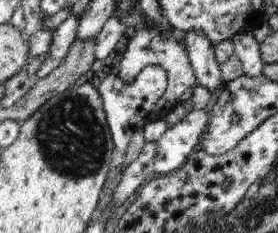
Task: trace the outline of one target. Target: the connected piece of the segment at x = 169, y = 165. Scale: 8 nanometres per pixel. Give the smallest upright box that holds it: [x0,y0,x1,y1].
[154,85,211,175]

